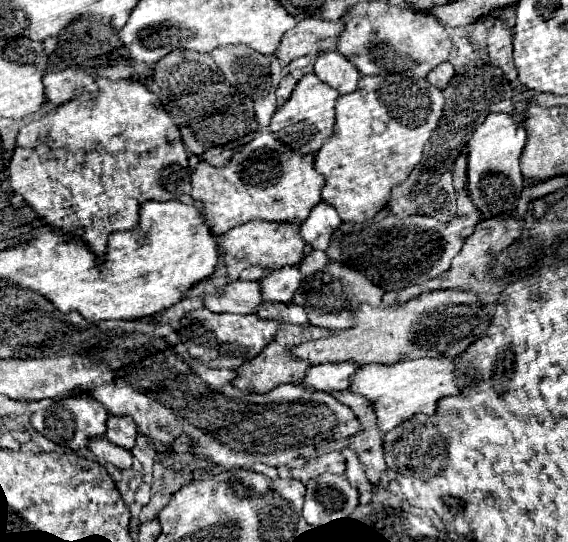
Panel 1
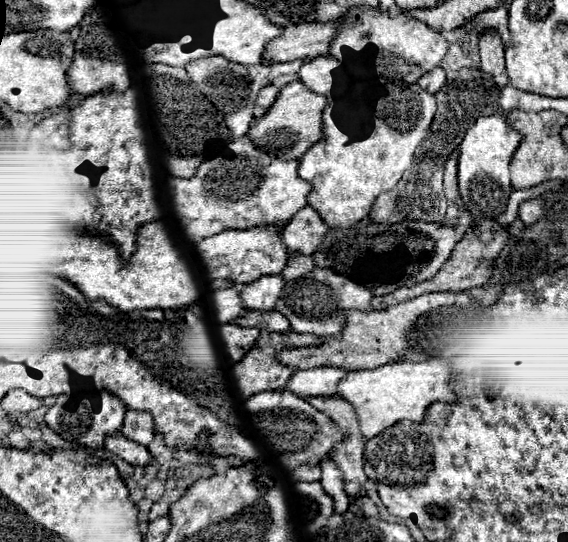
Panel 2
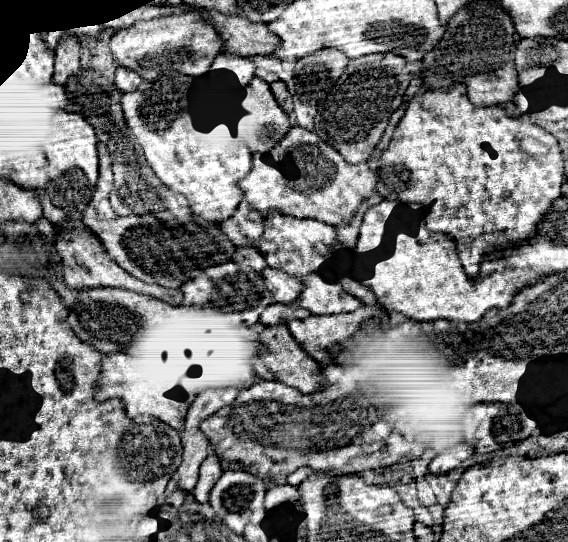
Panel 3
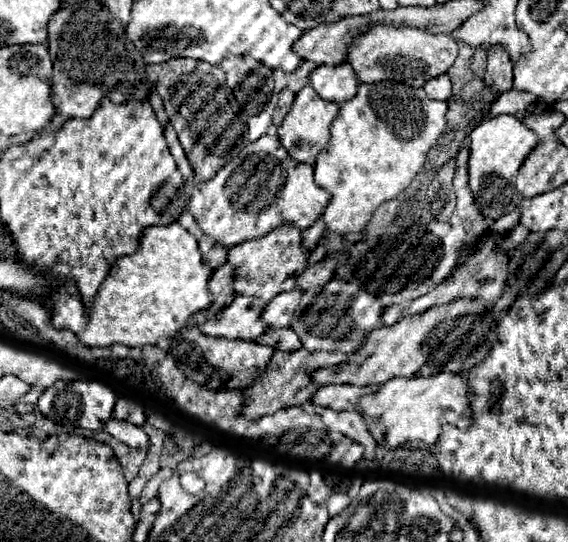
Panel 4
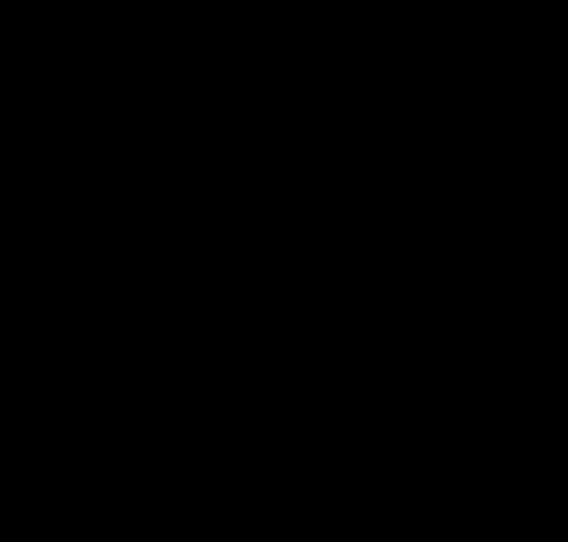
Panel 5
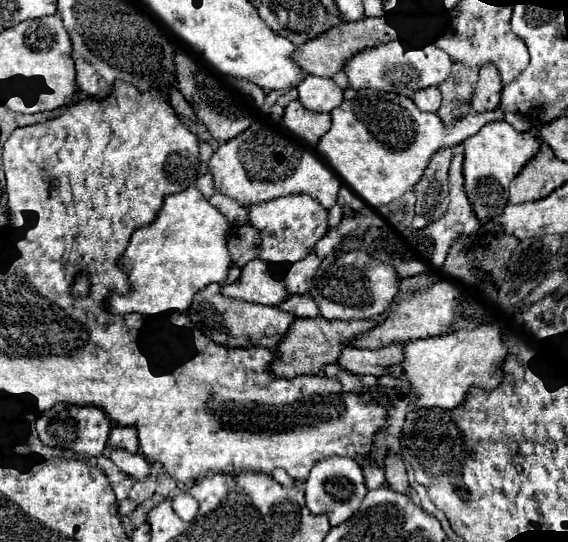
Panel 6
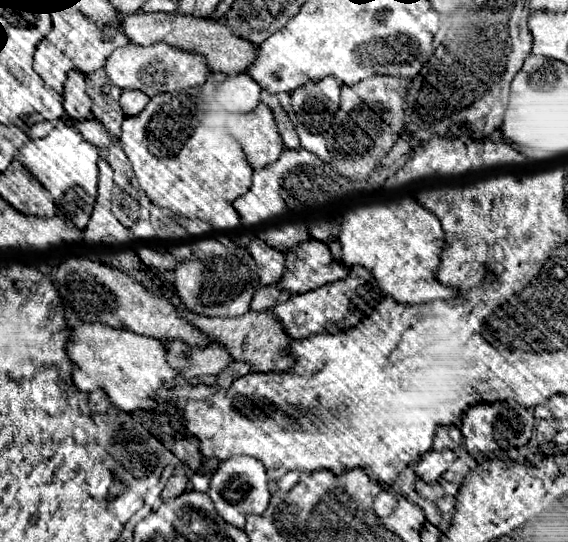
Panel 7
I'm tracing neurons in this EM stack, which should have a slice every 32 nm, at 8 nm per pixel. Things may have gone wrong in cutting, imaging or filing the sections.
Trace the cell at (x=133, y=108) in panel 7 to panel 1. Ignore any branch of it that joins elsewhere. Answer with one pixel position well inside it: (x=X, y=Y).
(x=439, y=77)

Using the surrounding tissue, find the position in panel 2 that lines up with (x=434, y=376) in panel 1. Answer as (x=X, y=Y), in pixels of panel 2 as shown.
(x=422, y=381)

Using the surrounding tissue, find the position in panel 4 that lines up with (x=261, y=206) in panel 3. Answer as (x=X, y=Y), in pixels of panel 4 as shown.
(x=301, y=221)

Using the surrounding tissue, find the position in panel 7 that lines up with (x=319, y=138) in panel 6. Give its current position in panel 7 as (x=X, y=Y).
(x=239, y=141)

